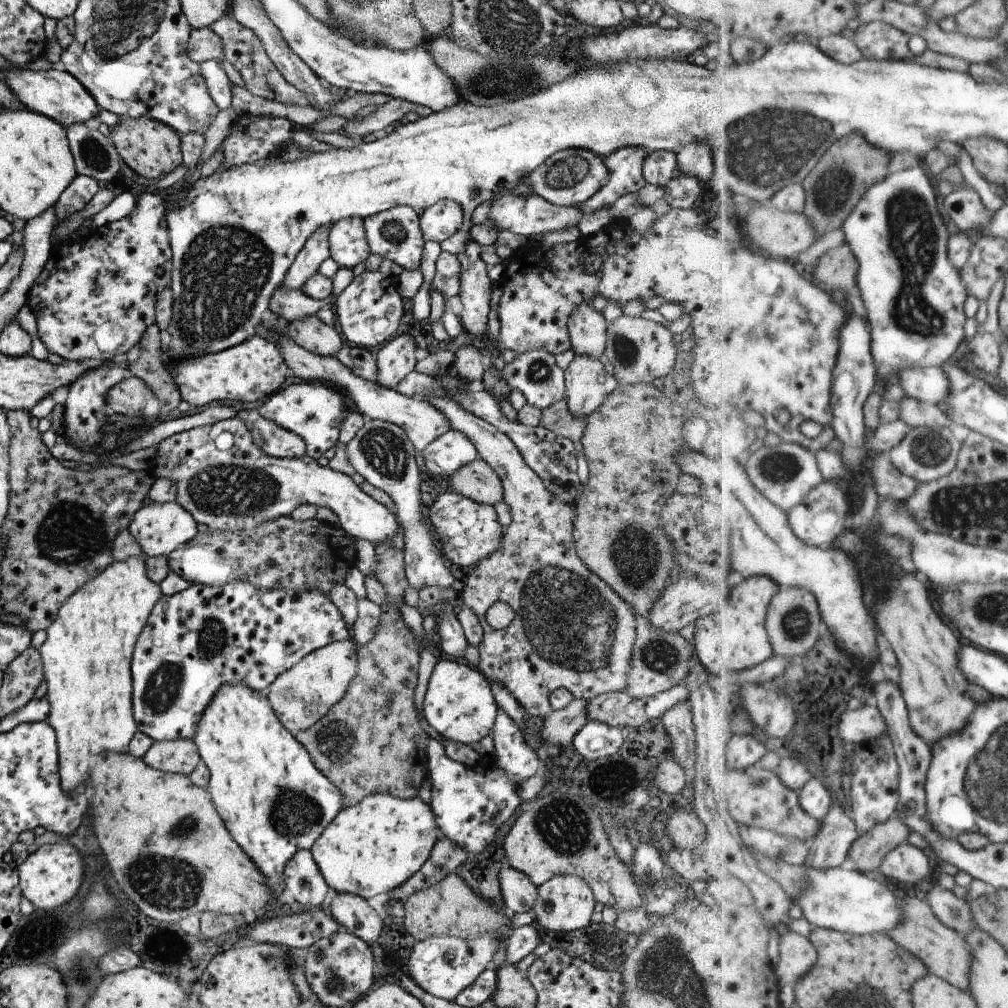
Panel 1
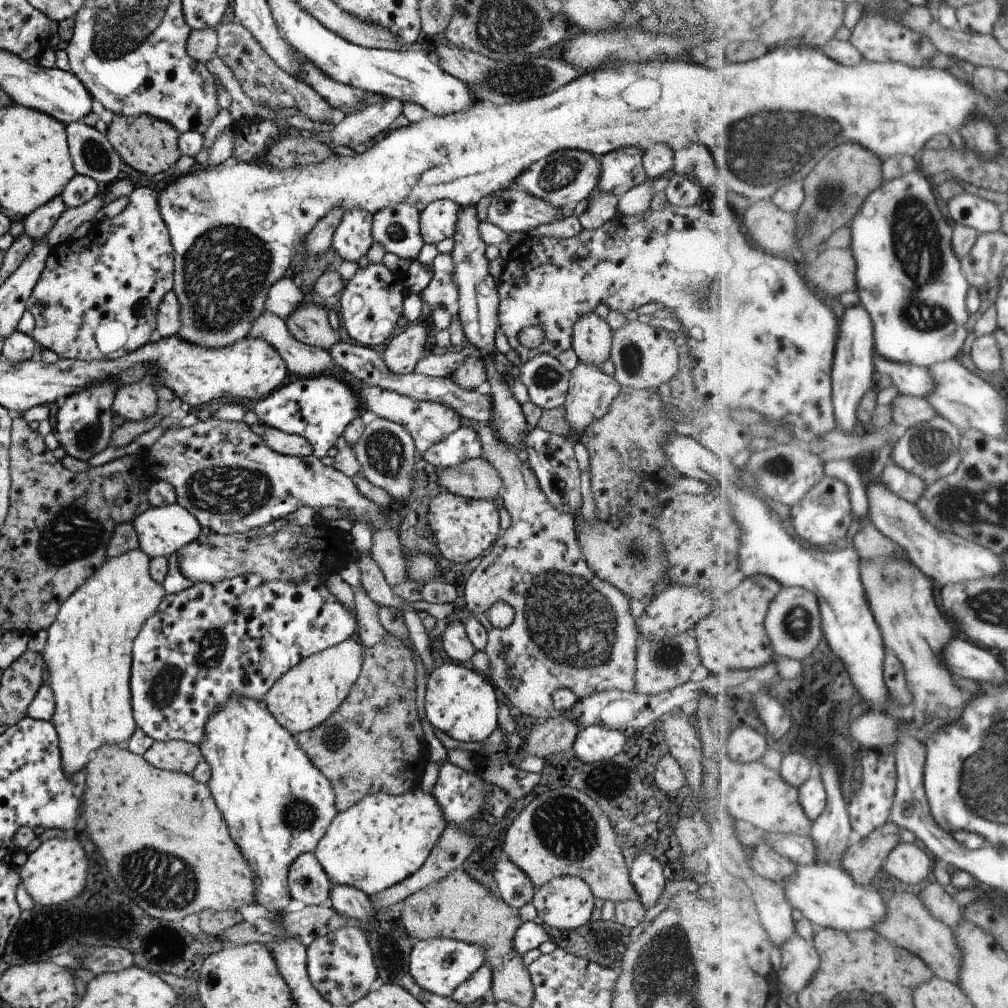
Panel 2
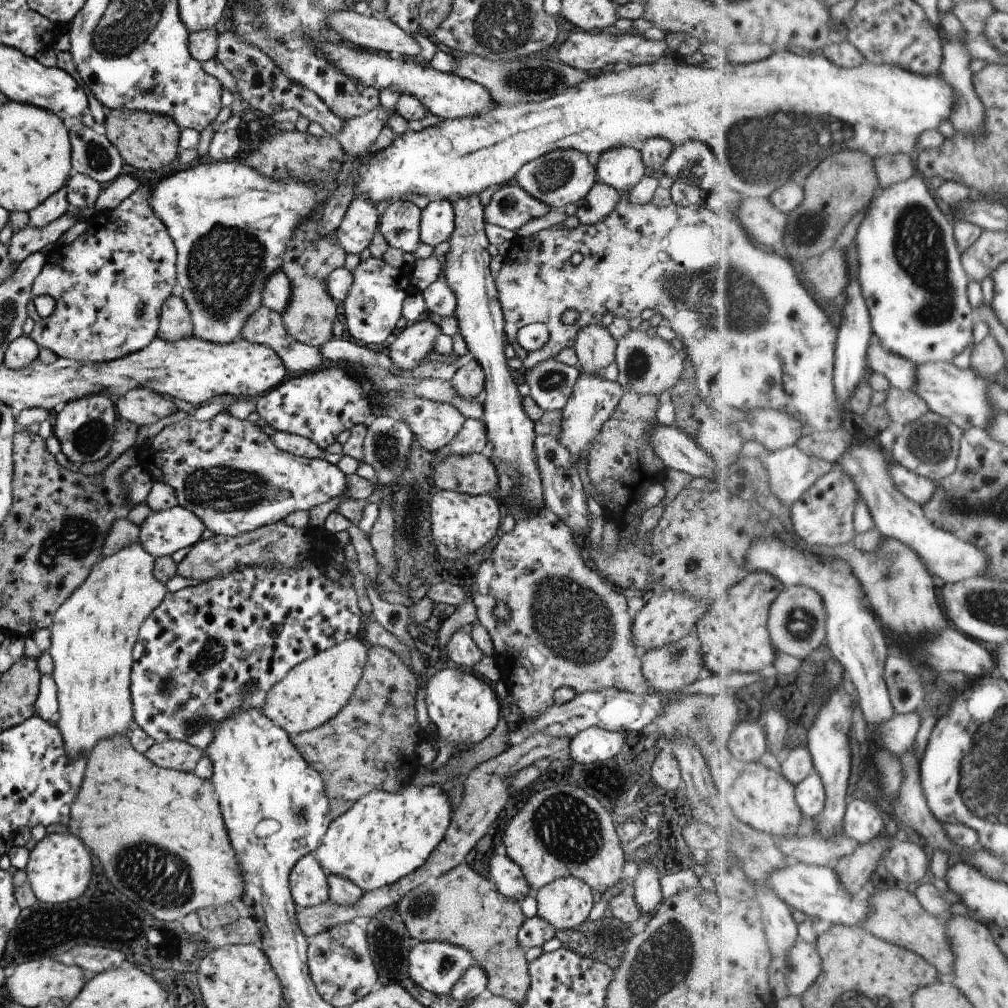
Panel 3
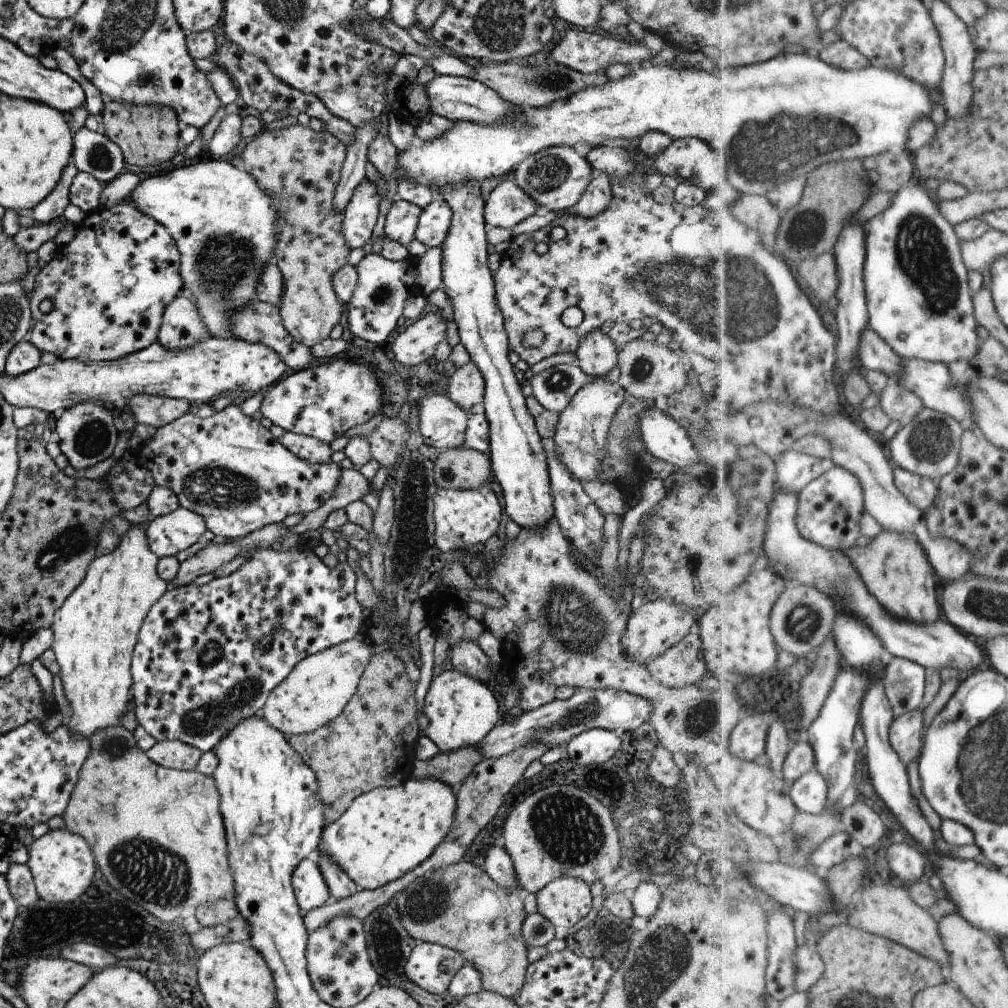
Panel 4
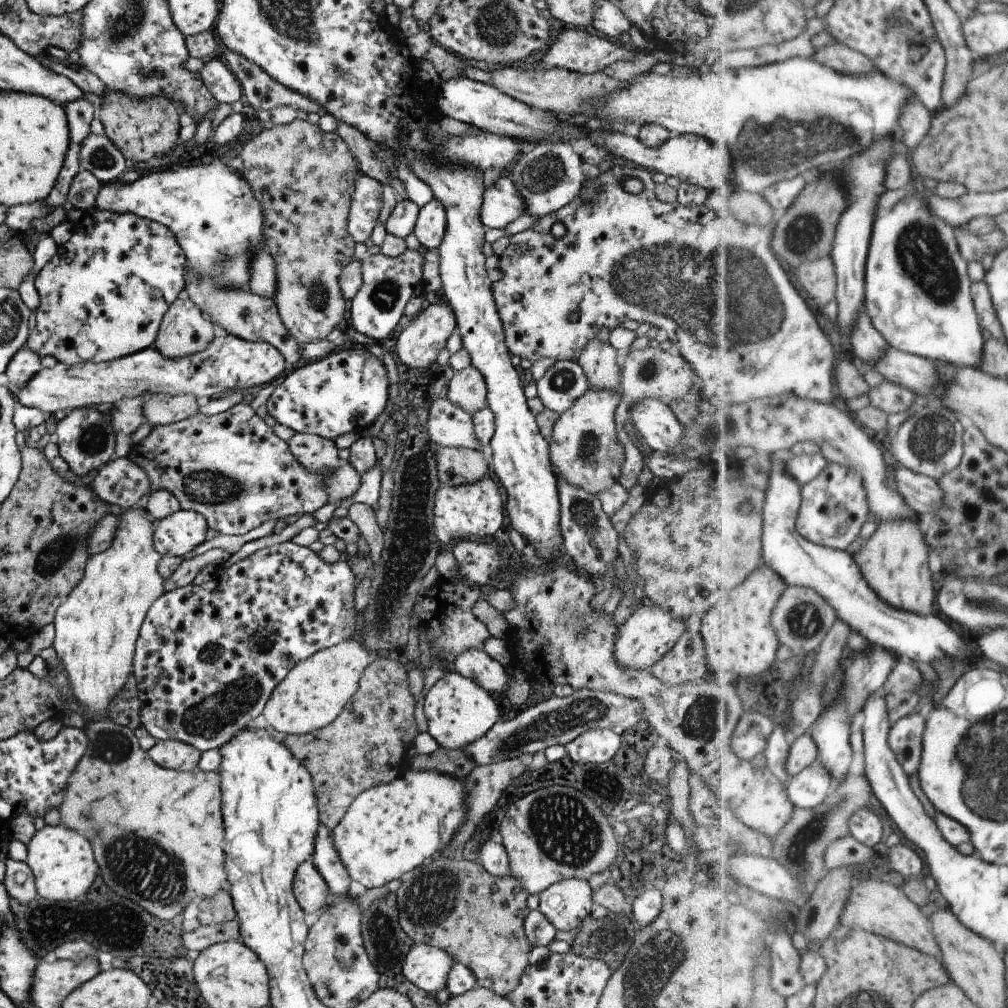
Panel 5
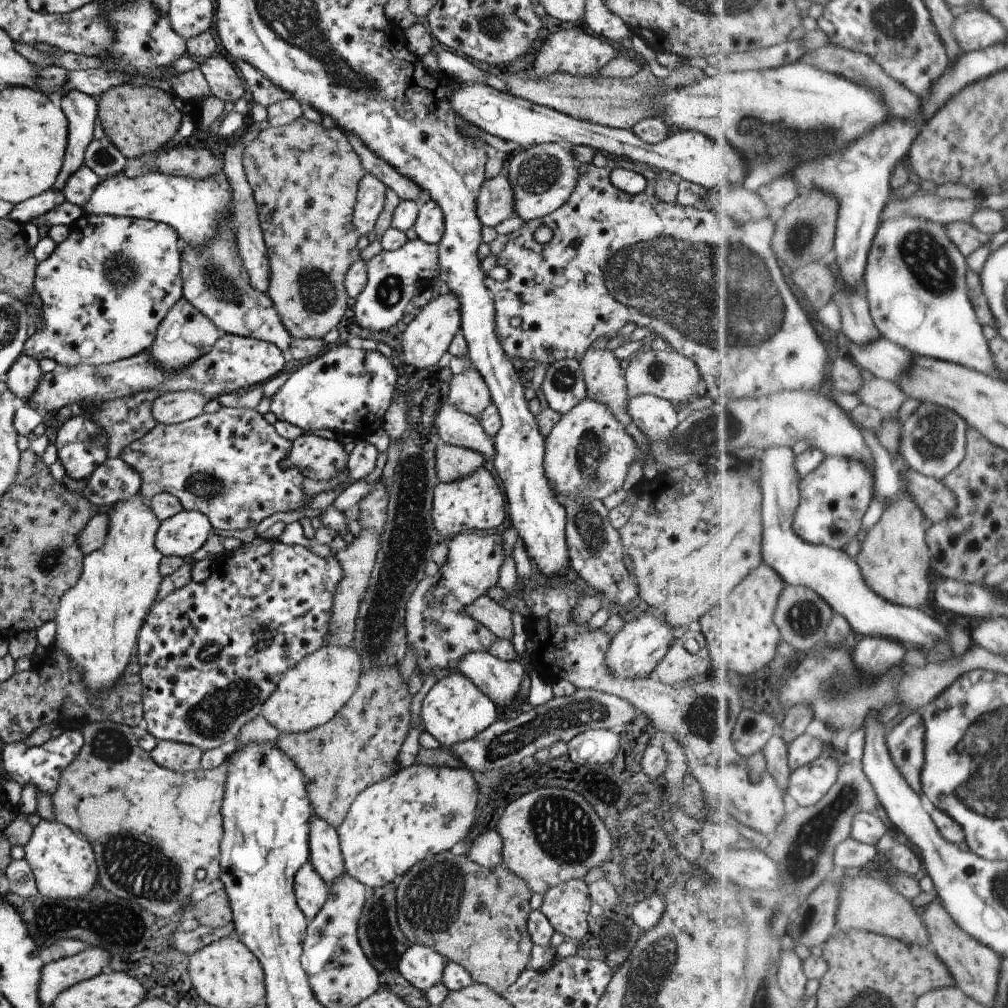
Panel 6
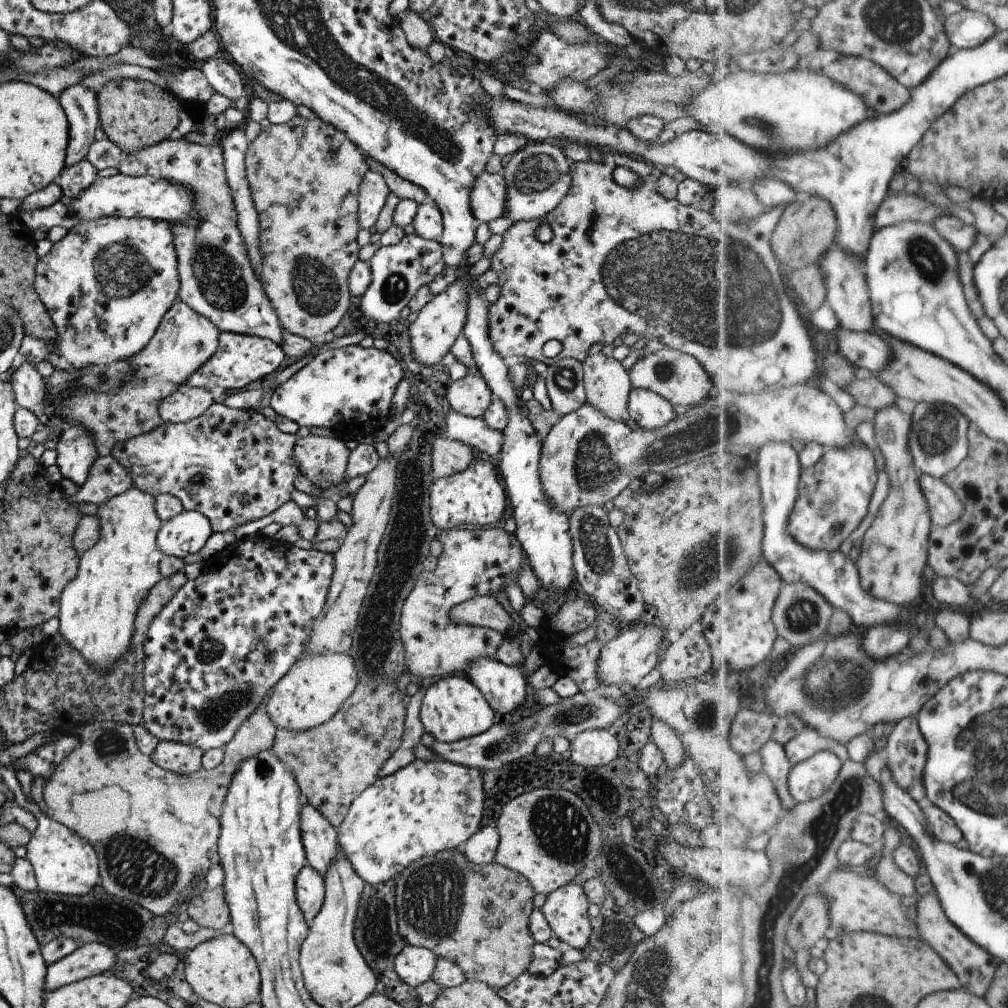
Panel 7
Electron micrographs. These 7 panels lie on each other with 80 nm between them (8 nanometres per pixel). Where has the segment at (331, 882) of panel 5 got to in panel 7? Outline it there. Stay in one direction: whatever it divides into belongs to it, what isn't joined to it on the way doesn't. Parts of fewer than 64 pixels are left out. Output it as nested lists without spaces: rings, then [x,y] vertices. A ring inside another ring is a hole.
[[[305,800],[301,804],[299,813],[301,844],[307,855],[308,866],[323,876],[327,865],[339,851],[336,828]]]

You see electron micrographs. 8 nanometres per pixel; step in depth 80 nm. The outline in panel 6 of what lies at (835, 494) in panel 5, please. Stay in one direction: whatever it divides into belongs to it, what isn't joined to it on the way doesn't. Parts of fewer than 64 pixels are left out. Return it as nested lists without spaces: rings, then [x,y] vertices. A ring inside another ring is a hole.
[[[826,457],[819,468],[800,480],[801,500],[794,516],[793,530],[811,544],[842,549],[862,529],[875,488],[874,472],[863,459]]]

